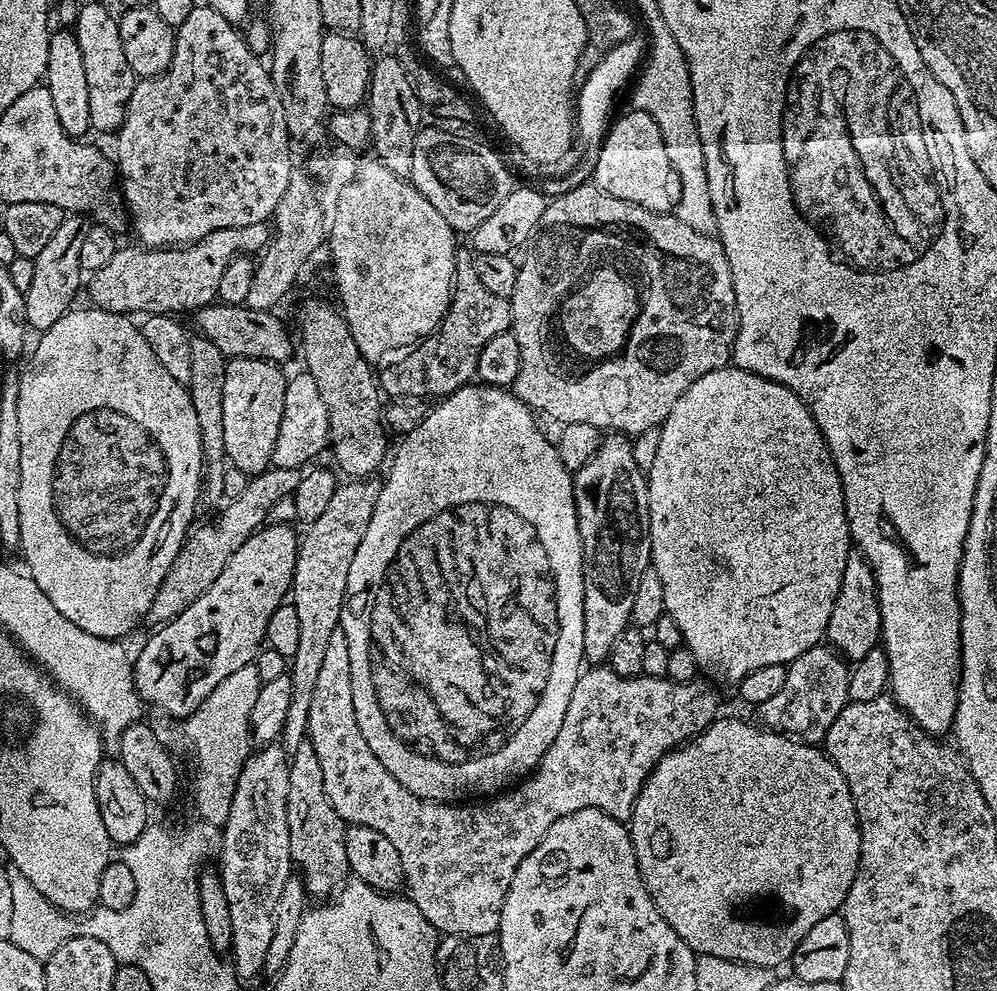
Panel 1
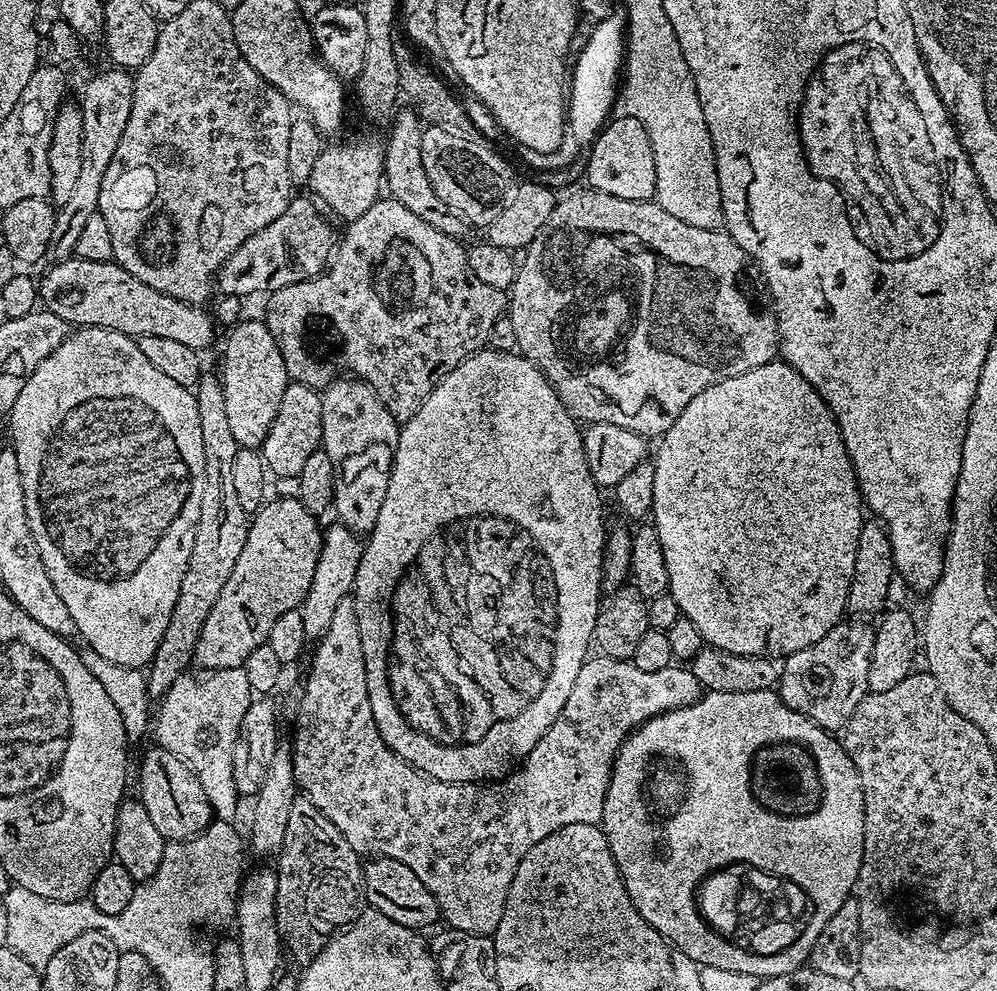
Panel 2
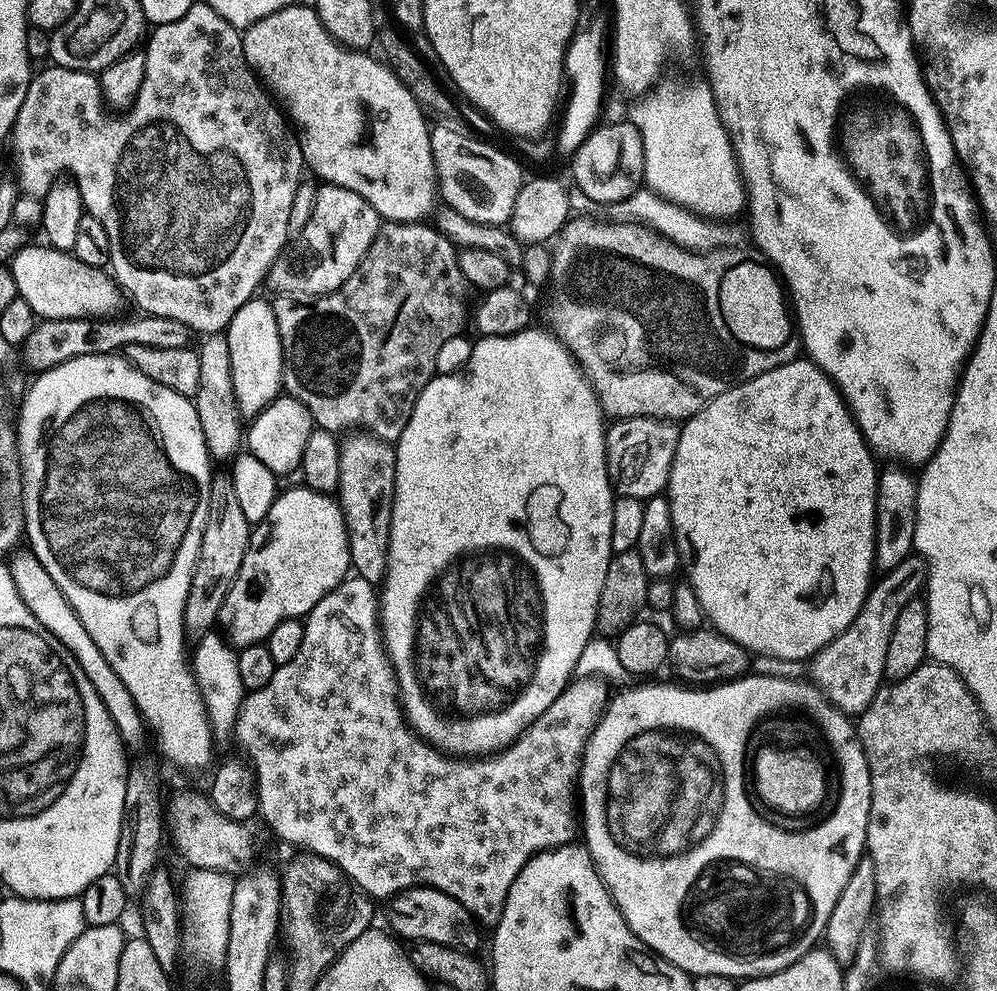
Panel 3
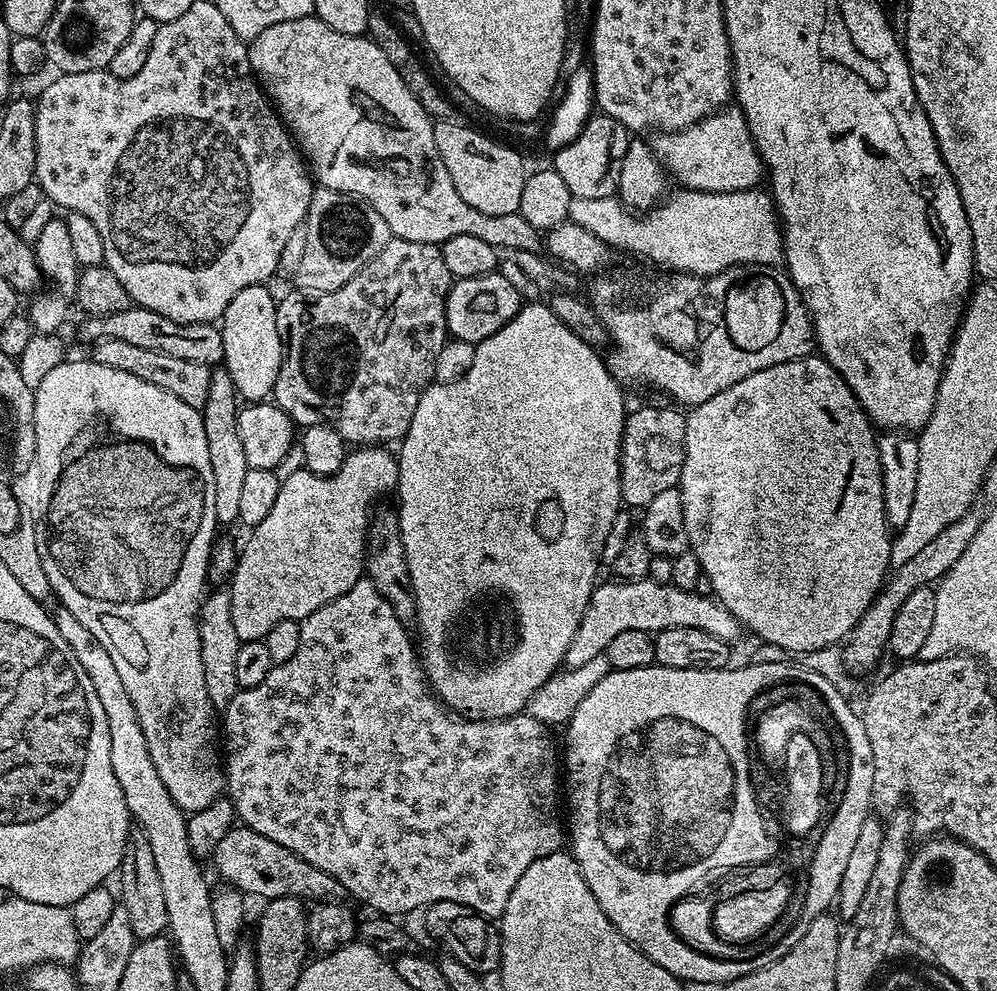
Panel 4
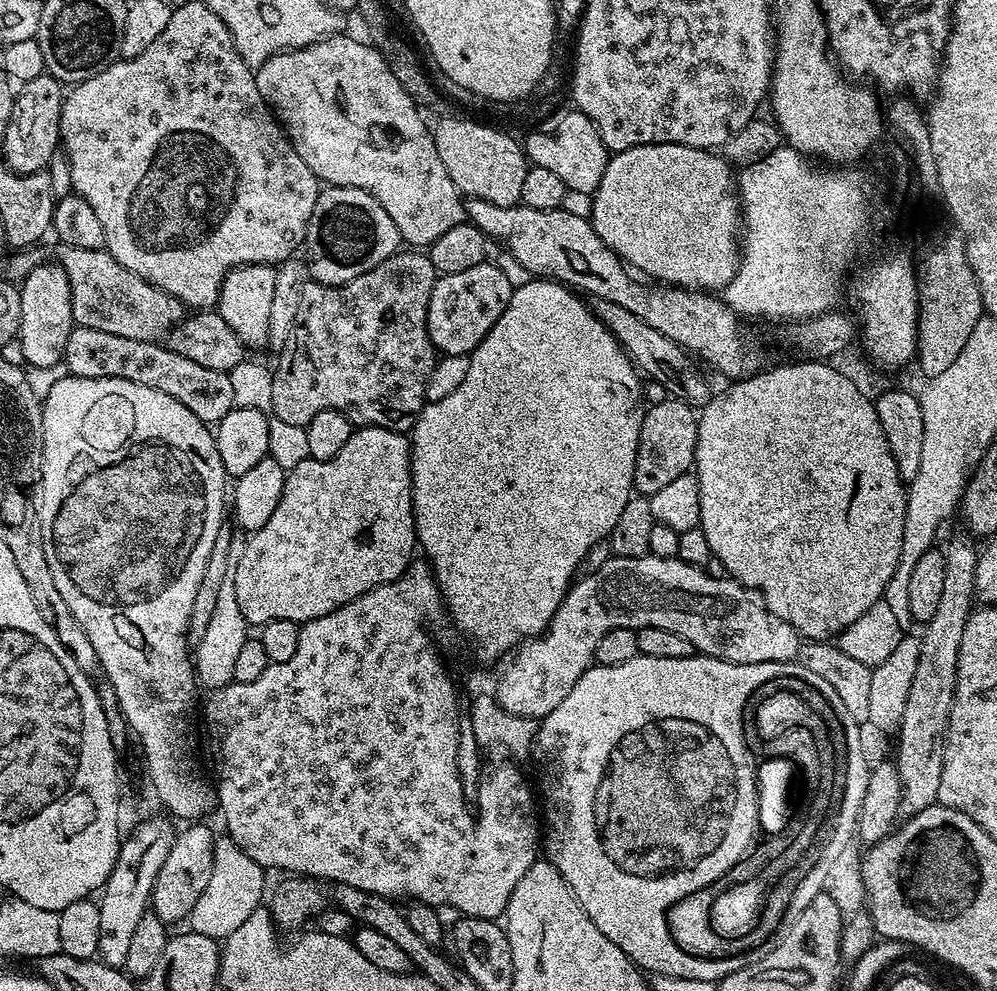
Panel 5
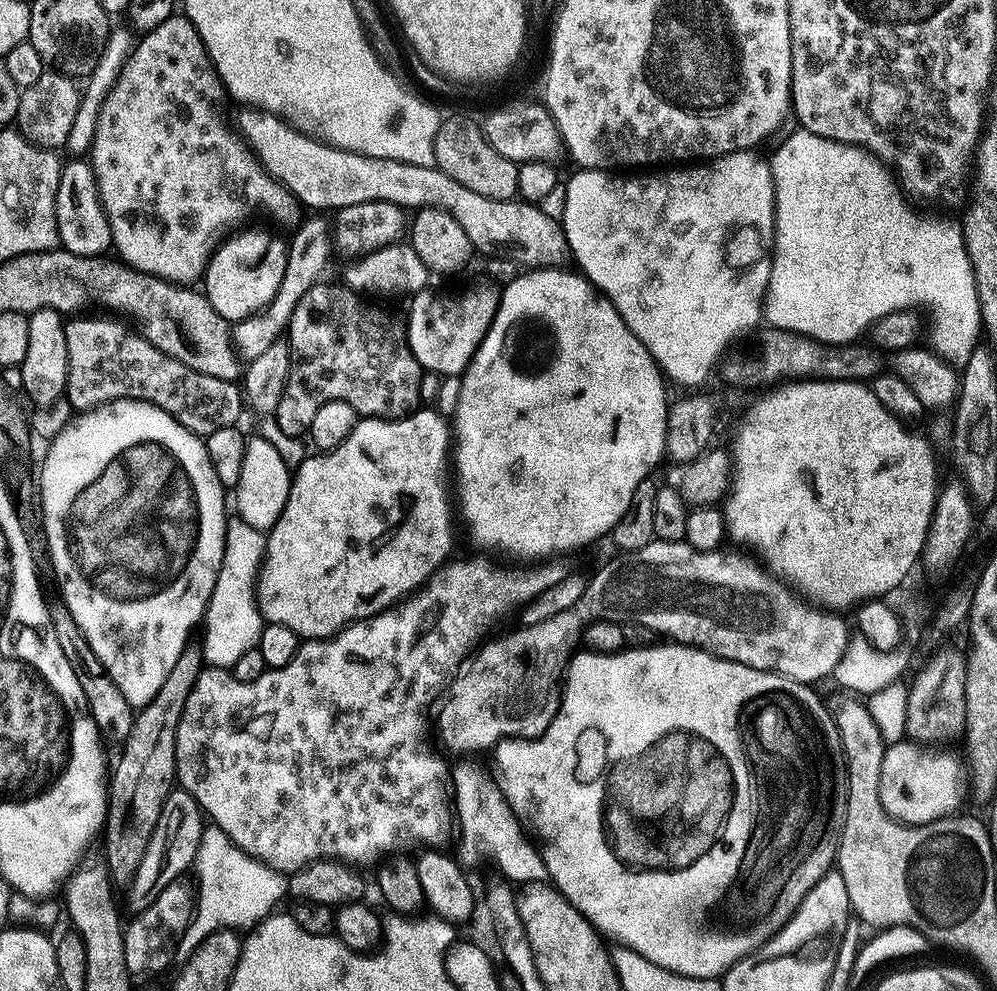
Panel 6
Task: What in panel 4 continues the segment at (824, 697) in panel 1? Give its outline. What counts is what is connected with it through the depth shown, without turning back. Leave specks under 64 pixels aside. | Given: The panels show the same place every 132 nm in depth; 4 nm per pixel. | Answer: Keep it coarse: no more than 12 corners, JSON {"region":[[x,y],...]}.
{"region":[[969,510],[895,565],[852,627],[844,664],[868,672],[914,590],[935,585],[978,534]]}

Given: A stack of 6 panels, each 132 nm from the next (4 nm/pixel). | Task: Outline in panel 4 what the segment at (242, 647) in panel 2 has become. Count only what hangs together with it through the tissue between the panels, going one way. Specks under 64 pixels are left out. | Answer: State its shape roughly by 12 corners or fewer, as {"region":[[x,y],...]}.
{"region":[[384,446],[281,479],[230,581],[242,642],[365,575]]}

